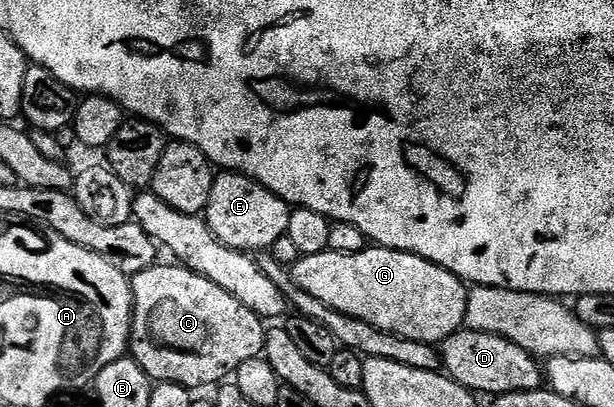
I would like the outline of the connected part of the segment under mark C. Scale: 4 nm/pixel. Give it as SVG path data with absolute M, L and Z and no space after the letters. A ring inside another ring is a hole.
M162 265L149 266L132 278L137 313L146 314L147 320L150 321L150 342L135 341L132 346L132 357L155 383L175 382L187 388L210 386L213 382L220 381L229 370L230 373L237 371L240 364L263 353L268 330L263 319L259 318L252 308L242 304L236 296L224 292L220 284L200 276L187 266Z

